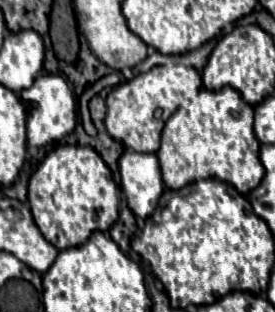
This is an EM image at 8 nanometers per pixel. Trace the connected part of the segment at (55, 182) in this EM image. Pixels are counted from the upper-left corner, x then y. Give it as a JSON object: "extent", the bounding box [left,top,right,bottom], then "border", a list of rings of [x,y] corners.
{"extent":[29,145,119,251],"border":[[[77,145],[57,147],[53,153],[45,157],[45,161],[39,165],[39,169],[31,175],[29,181],[29,205],[31,205],[31,213],[35,211],[35,223],[39,231],[59,251],[83,245],[93,231],[103,231],[103,233],[109,231],[119,217],[117,185],[111,179],[109,167],[103,163],[103,159],[95,149],[77,147]]]}

